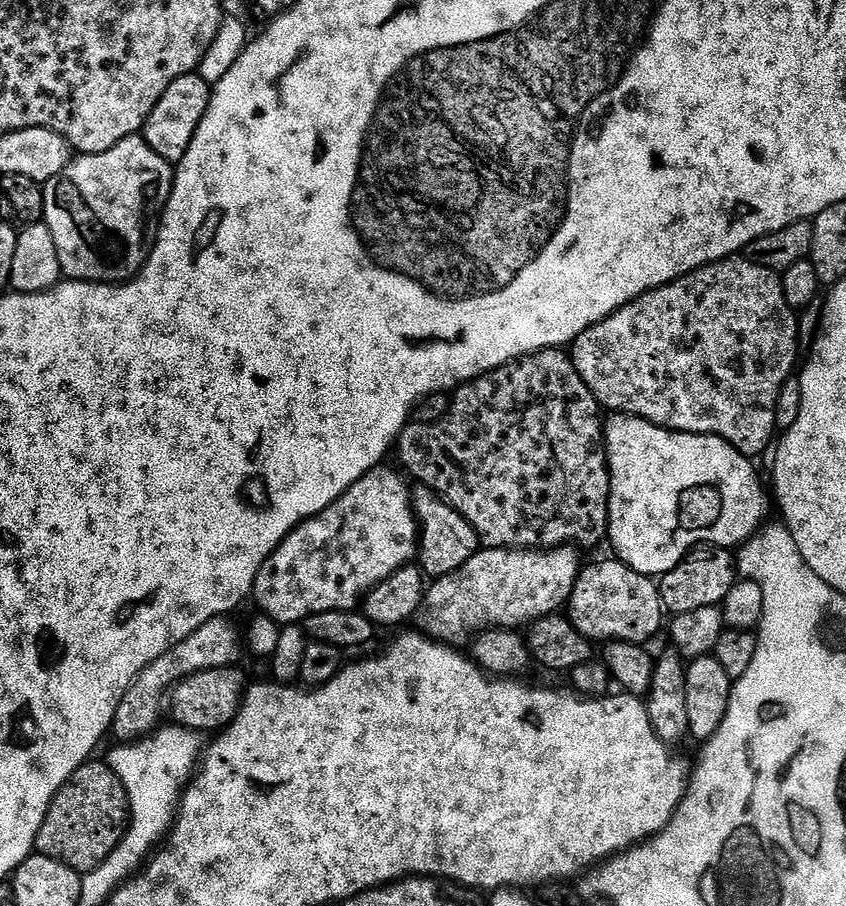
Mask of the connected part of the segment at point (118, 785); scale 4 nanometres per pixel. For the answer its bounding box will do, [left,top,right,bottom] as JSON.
[35,763,130,874]

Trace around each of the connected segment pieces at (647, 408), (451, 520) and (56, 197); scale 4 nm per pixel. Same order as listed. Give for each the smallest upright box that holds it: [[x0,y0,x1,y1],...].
[[570,258,800,458],[410,486,481,578],[42,134,174,284]]

